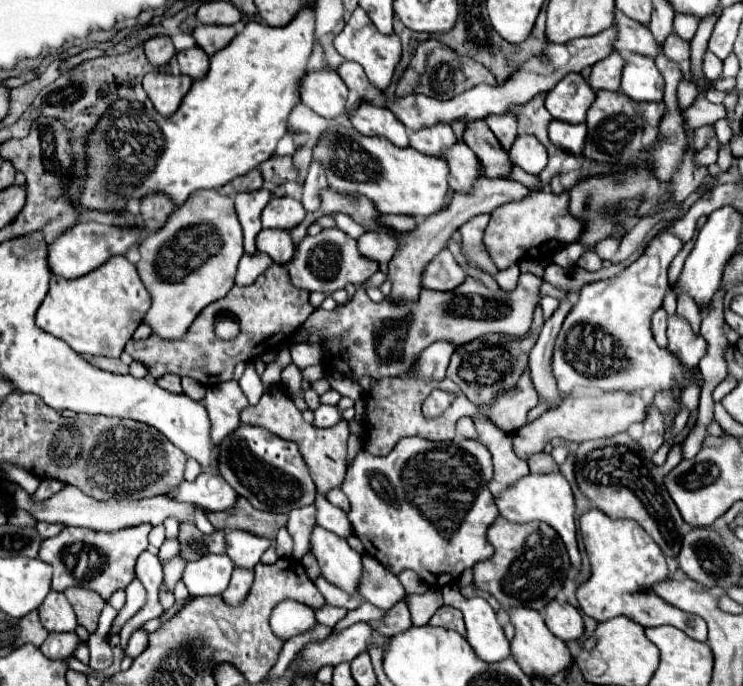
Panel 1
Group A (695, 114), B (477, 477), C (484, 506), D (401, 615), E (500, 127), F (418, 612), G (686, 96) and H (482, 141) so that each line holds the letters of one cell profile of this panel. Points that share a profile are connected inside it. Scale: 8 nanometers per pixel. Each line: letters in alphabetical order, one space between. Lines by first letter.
A
B C
D
E
F
G
H

